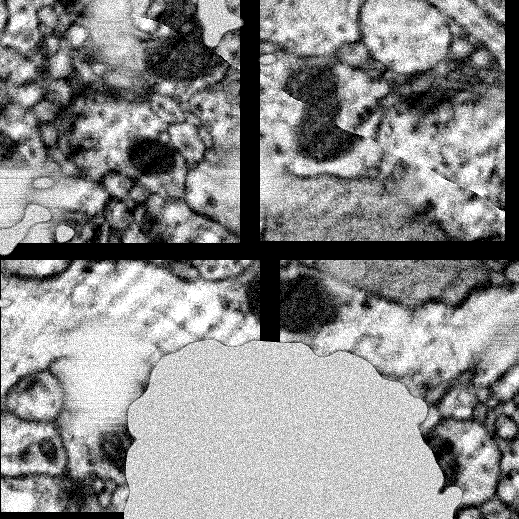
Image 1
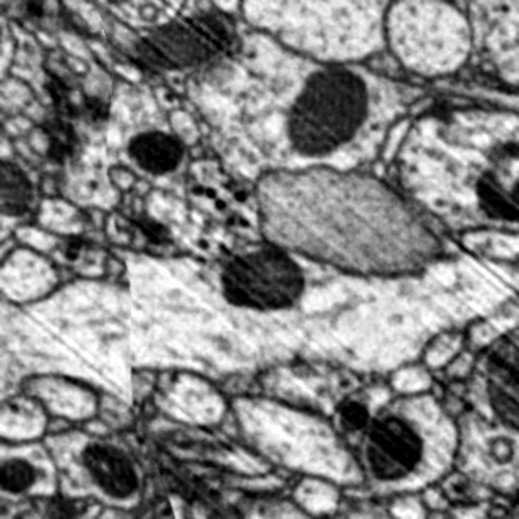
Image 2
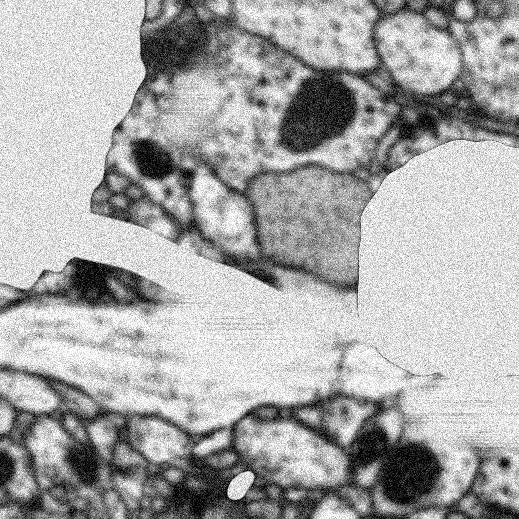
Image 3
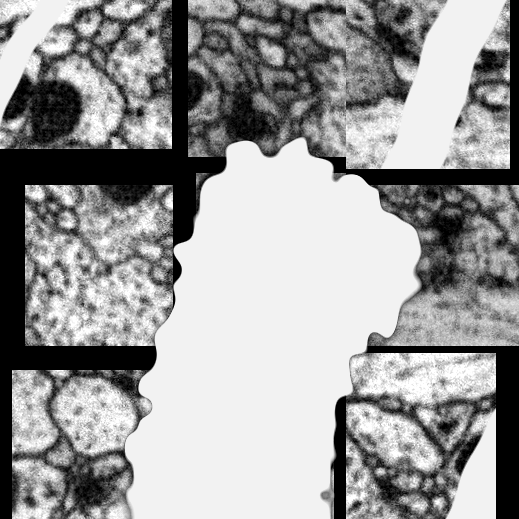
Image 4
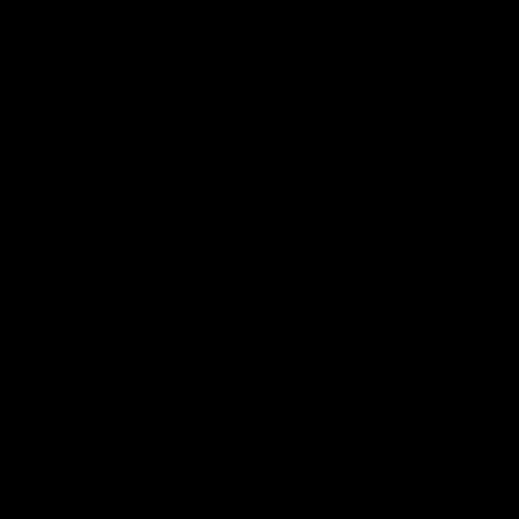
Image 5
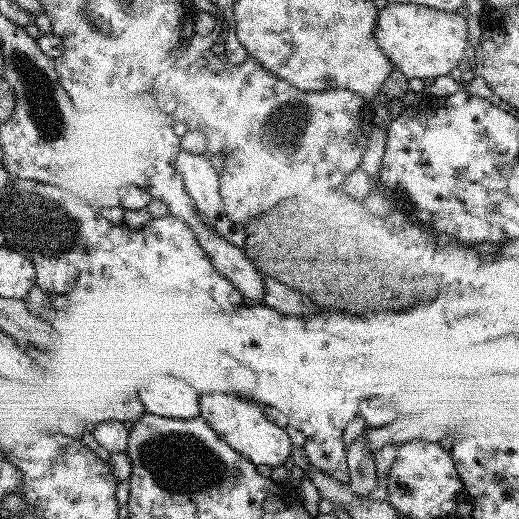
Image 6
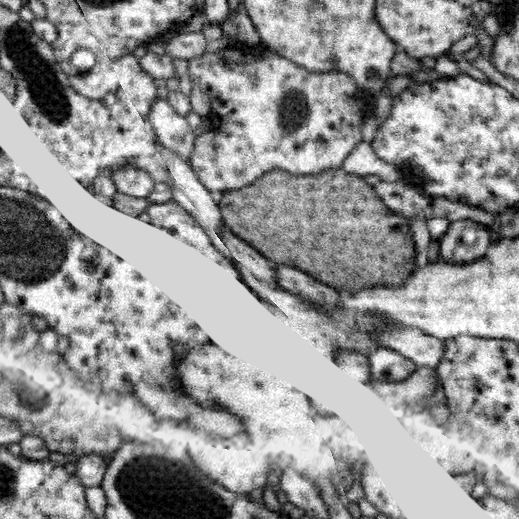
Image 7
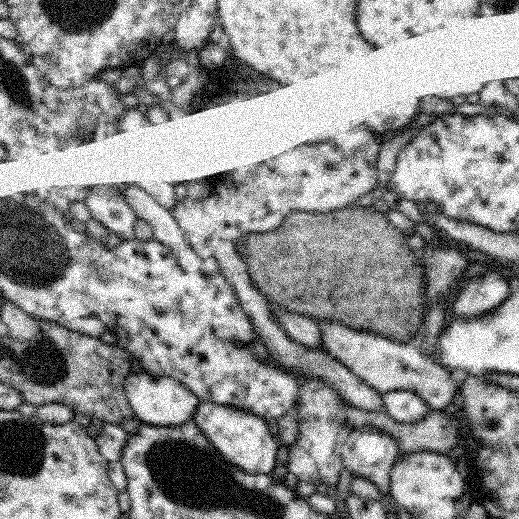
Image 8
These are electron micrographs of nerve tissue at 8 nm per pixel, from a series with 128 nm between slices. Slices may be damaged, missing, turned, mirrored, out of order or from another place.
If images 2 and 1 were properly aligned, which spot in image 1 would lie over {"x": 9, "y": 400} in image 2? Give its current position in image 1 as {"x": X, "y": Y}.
{"x": 19, "y": 381}

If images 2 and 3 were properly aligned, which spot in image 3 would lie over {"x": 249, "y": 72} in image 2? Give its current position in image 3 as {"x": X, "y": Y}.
{"x": 243, "y": 74}

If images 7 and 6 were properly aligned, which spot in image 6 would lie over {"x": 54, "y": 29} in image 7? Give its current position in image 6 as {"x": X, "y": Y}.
{"x": 51, "y": 42}

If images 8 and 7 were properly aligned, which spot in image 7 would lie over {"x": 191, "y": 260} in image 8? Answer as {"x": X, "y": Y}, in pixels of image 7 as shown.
{"x": 194, "y": 190}

